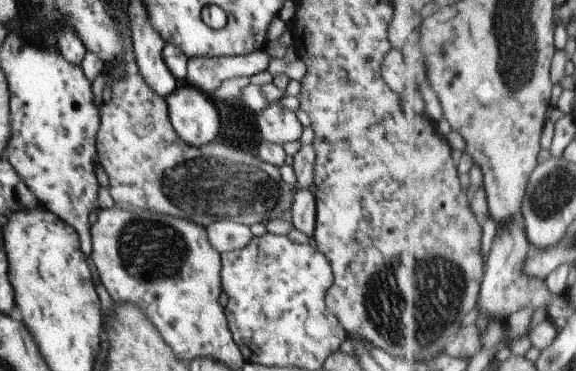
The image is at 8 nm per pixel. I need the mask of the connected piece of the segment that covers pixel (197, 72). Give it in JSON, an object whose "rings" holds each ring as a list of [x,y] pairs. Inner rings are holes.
{"rings":[[[265,50],[235,57],[196,57],[187,61],[185,82],[211,97],[224,81],[254,76],[268,68],[272,57]]]}

